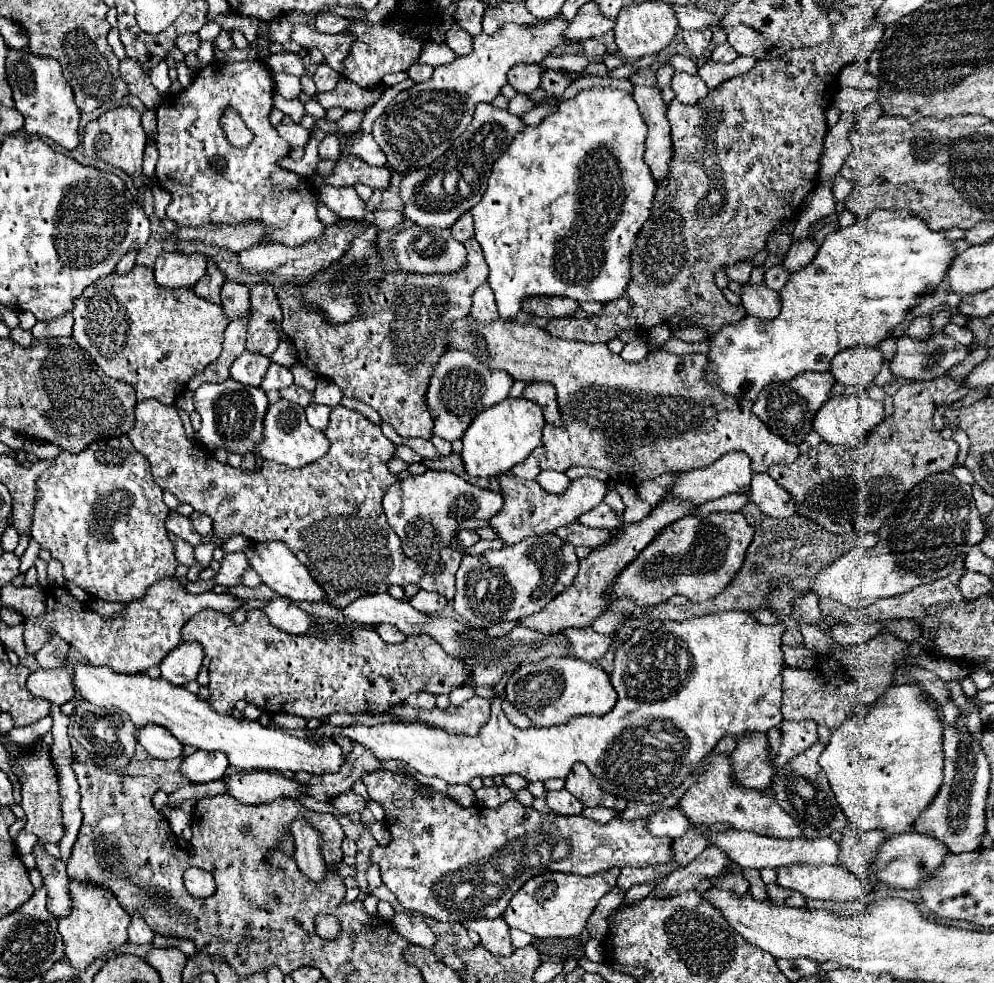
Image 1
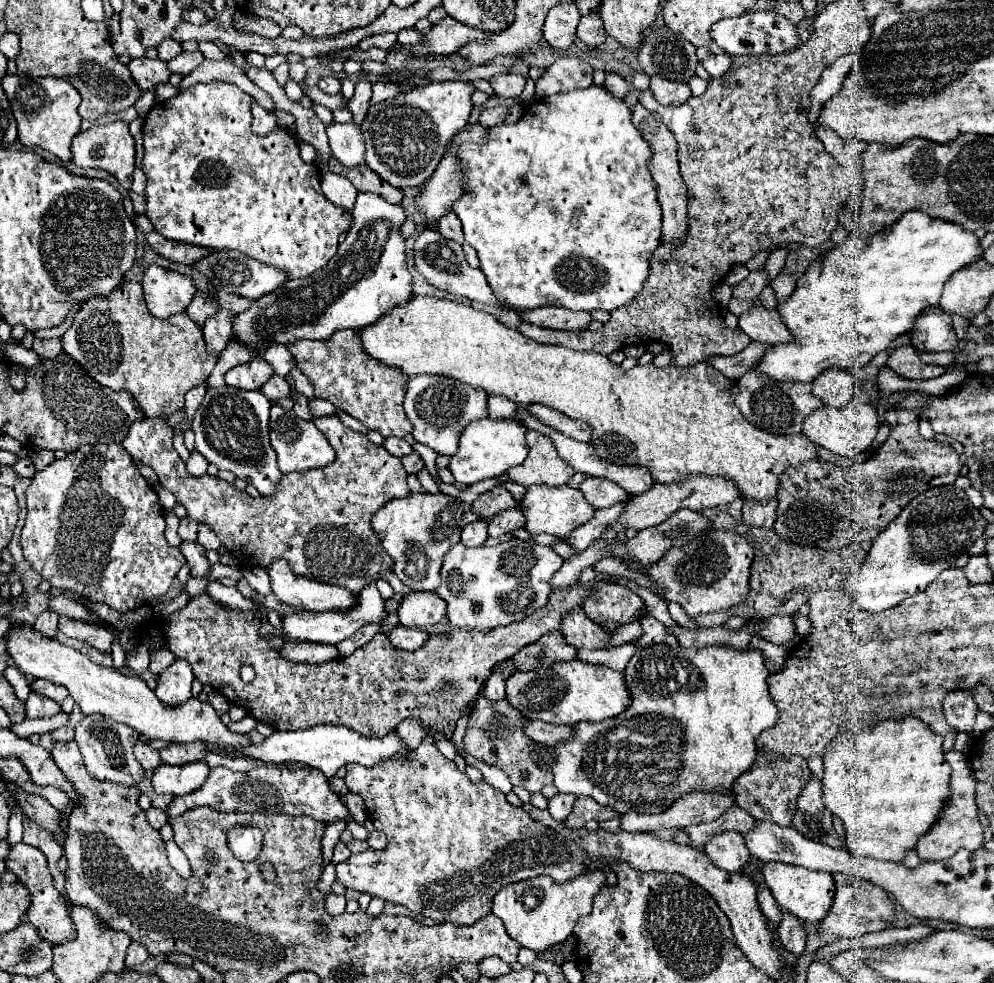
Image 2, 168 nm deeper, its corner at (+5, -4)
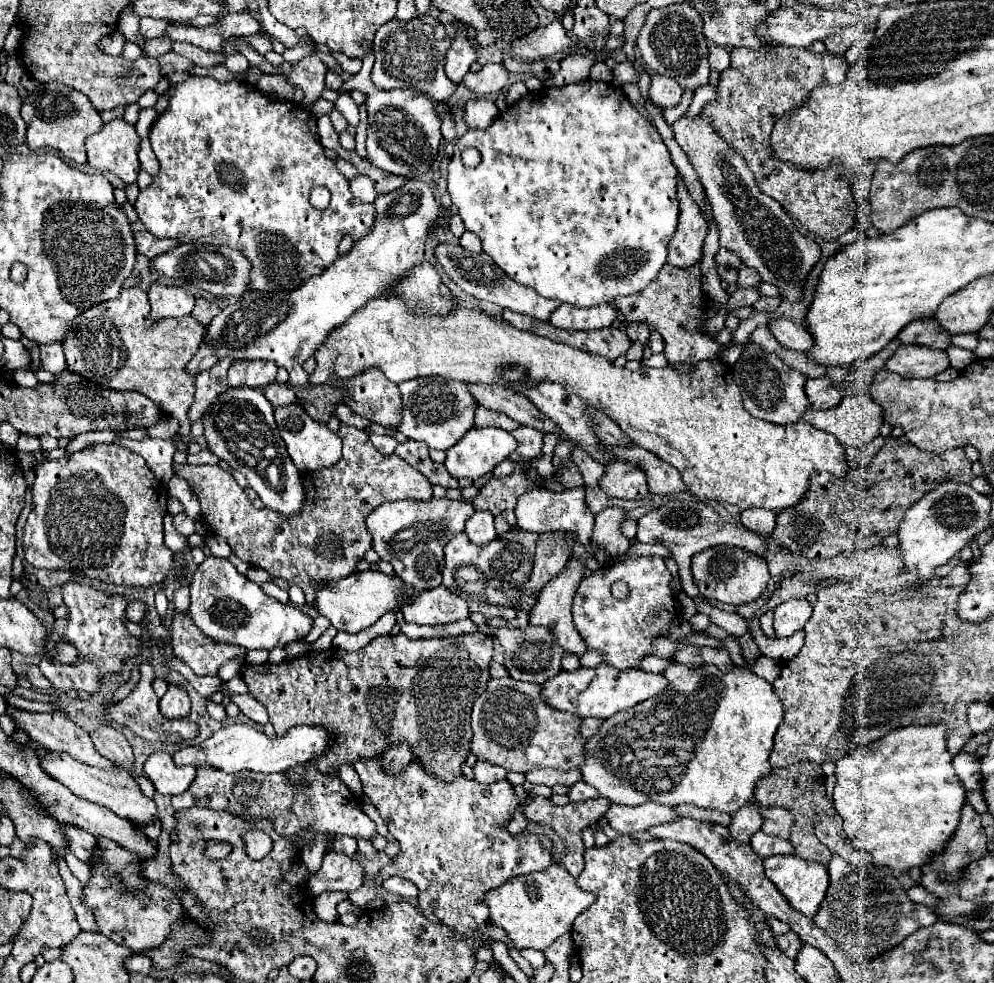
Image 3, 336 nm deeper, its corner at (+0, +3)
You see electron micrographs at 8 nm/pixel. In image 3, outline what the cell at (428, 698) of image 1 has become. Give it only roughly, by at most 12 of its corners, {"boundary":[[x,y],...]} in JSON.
{"boundary":[[405,745],[383,753],[381,765],[389,775],[399,775],[413,753]]}

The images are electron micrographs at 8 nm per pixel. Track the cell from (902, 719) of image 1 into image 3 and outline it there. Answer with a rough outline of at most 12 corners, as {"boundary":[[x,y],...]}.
{"boundary":[[943,725],[835,763],[833,803],[873,863],[909,871],[953,837],[965,787]]}

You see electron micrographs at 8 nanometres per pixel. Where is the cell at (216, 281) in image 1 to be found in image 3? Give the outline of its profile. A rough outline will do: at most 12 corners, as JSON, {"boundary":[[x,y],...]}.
{"boundary":[[197,299],[191,311],[203,327],[219,313],[213,301]]}

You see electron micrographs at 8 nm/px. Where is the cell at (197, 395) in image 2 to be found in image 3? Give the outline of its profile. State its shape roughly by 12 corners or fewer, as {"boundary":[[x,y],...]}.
{"boundary":[[163,417],[147,429],[147,435],[171,439],[179,431],[179,421]]}

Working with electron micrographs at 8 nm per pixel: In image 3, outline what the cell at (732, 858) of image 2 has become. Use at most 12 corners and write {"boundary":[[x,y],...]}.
{"boundary":[[753,801],[733,815],[729,831],[749,843],[761,829],[759,803]]}

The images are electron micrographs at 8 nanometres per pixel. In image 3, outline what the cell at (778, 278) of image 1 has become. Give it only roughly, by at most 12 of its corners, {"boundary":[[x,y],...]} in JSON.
{"boundary":[[761,297],[753,303],[755,311],[775,313],[781,299]]}

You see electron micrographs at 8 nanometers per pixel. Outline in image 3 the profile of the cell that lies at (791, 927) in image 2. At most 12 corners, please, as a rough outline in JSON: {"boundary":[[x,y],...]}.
{"boundary":[[793,931],[777,937],[777,949],[795,959],[801,939]]}

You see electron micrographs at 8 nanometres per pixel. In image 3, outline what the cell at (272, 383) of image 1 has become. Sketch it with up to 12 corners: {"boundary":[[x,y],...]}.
{"boundary":[[271,383],[265,397],[277,407],[297,403],[295,393],[287,385]]}

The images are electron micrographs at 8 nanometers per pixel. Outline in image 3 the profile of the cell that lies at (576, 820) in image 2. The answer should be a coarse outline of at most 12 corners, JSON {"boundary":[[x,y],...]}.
{"boundary":[[545,797],[525,805],[531,823],[551,827],[565,843],[561,865],[583,871],[581,831],[597,823],[609,799],[557,807]]}

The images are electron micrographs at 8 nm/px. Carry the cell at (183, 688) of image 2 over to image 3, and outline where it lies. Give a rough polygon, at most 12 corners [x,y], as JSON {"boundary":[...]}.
{"boundary":[[169,685],[159,701],[161,715],[183,719],[189,715],[189,695]]}

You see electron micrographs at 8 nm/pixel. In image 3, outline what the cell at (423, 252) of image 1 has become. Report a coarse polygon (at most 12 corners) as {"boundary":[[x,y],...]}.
{"boundary":[[441,243],[437,263],[465,293],[549,321],[561,301],[509,279],[485,253]]}

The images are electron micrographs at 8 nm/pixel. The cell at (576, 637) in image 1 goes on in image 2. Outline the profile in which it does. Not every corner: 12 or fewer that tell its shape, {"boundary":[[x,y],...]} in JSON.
{"boundary":[[550,632],[512,658],[516,670],[574,660],[578,648]]}

